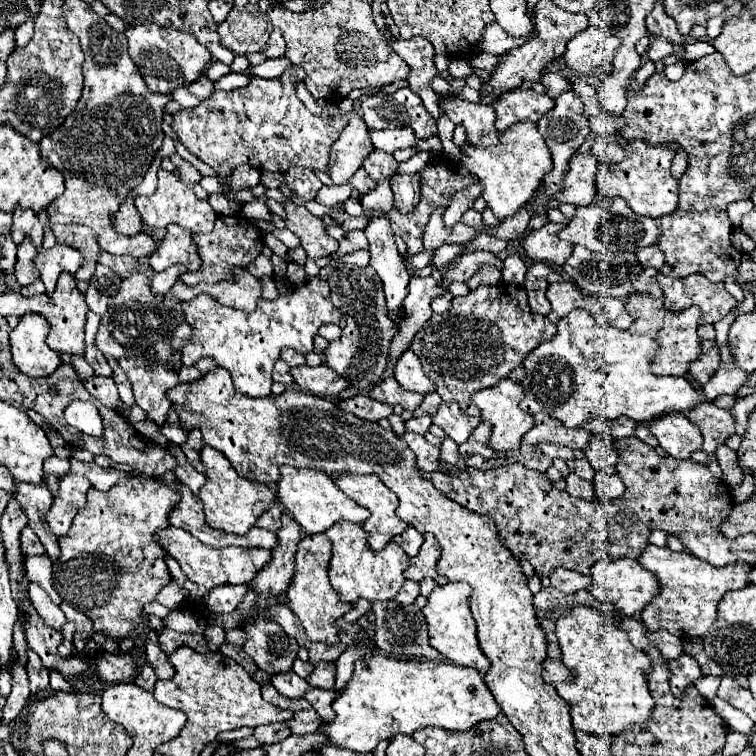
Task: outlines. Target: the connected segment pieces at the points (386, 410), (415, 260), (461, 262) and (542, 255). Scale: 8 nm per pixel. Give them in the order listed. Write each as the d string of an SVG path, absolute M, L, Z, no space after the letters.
M356 395L352 399L346 399L346 401L338 403L338 407L342 411L354 413L356 417L366 419L366 421L380 421L392 413L392 405L382 403L382 401L374 401L366 395Z
M423 250L421 253L413 255L406 259L406 263L413 267L413 271L424 268L426 265L430 264L433 256L433 250Z
M490 251L462 253L462 255L456 255L448 263L448 269L444 271L444 277L442 277L442 285L448 287L452 281L468 281L482 263L492 263L498 269L504 267L504 263L494 253L490 253Z
M548 221L544 227L530 231L522 241L524 255L532 261L542 261L548 265L562 265L570 257L572 245L558 239L560 229L562 229L560 223Z

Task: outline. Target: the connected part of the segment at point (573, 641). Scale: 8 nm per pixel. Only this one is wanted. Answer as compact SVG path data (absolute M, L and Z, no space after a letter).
M578 605L556 621L556 637L562 661L576 677L570 683L554 685L558 695L570 705L574 731L610 737L650 719L654 707L646 681L650 659L646 653L632 647L624 631L620 631L608 615L594 607Z

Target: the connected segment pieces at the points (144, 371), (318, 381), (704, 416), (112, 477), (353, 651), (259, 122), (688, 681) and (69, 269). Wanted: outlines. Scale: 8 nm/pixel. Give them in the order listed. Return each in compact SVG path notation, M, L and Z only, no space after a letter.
M182 323L180 327L174 329L174 333L170 333L166 338L158 341L149 350L148 355L142 357L132 357L132 359L120 359L118 365L124 369L128 381L132 383L132 391L134 391L134 399L136 405L158 425L162 427L167 419L168 411L172 404L166 397L166 391L172 389L176 383L176 375L180 371L180 347L184 345L184 341L190 335L190 327L186 323Z
M324 365L292 367L290 375L294 377L294 383L300 387L300 391L318 395L318 397L338 395L340 391L344 391L348 387L348 383L344 383L344 379L340 379L340 375L336 375L336 371L332 371L330 367L324 367Z
M702 401L692 411L688 411L688 419L702 431L704 451L716 451L718 445L722 445L735 434L735 420L730 411L720 409L708 401Z
M86 463L86 477L90 485L98 491L108 491L112 485L116 485L120 479L132 477L130 473L118 471L118 469L102 469L96 463Z
M350 645L348 651L344 651L340 655L340 659L336 661L336 683L334 683L334 691L340 693L344 689L344 685L348 683L352 671L354 671L354 663L360 659L362 655L362 645Z
M292 65L280 77L274 77L274 79L254 77L246 87L232 89L232 91L214 91L212 97L208 97L198 107L180 109L178 113L174 113L172 129L178 135L180 143L192 155L196 155L200 161L204 161L218 173L218 177L222 179L222 185L224 185L224 179L232 173L232 169L238 167L238 163L248 163L258 171L278 171L278 173L284 173L294 165L308 167L312 171L316 169L326 171L328 159L330 159L330 147L348 125L348 119L310 113L304 107L304 103L296 97L296 87L294 87L296 83L304 81L304 77L306 73L300 67Z
M680 655L678 659L670 659L668 667L670 667L668 683L670 683L670 689L676 697L684 697L686 687L692 685L694 679L702 677L696 659L690 655Z
M56 243L50 251L42 251L36 257L36 269L40 271L40 279L46 285L46 291L52 293L56 289L56 281L60 273L70 273L74 275L78 267L82 265L82 255L80 251L72 247L64 247Z

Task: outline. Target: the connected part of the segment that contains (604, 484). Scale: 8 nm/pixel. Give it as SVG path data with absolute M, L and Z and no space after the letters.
M610 475L608 479L604 479L600 483L594 483L594 489L596 489L596 499L602 501L602 503L614 501L620 495L624 495L624 485L622 485L618 475Z

